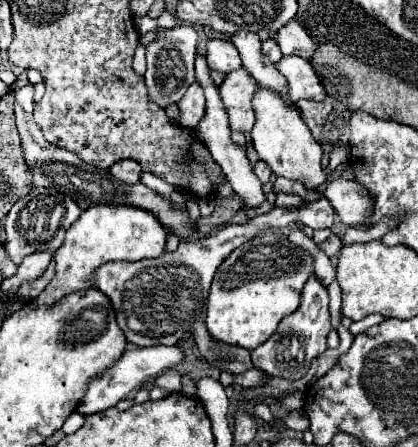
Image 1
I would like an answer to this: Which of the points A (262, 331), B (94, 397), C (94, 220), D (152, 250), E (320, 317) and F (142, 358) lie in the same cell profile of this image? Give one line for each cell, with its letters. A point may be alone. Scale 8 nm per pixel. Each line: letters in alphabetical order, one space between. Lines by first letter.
A
B F
C D
E

